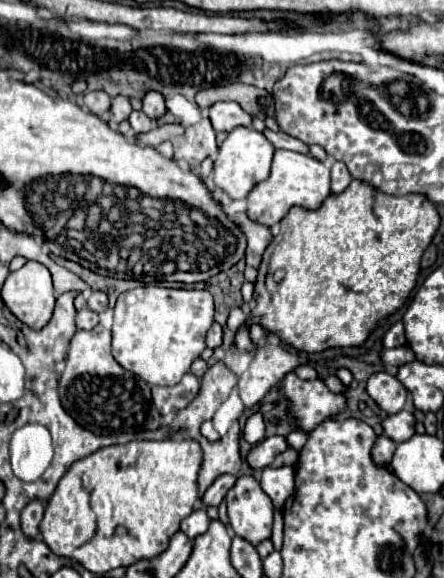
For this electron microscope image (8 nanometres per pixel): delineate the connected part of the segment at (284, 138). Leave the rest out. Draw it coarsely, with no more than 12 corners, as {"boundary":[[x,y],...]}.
{"boundary":[[265,128],[275,148],[309,154],[309,146],[285,132]]}

